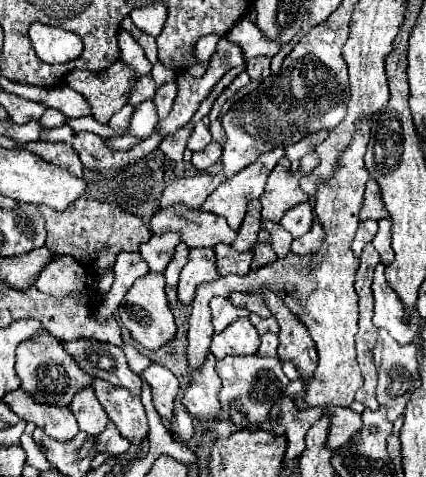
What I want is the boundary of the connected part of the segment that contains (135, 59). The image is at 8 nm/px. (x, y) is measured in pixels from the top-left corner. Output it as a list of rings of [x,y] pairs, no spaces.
[[[120,29],[118,45],[120,45],[120,59],[118,61],[124,65],[130,65],[134,69],[136,77],[144,77],[150,73],[152,63],[146,59],[142,47],[132,39],[132,35],[128,31]]]

